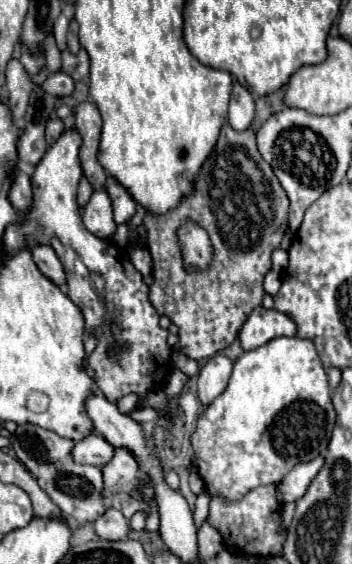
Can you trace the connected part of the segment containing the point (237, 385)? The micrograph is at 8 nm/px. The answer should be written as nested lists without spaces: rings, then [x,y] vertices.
[[[276,337],[272,341],[268,341],[266,345],[262,347],[256,347],[252,351],[244,351],[236,363],[234,363],[234,371],[232,371],[232,377],[230,377],[230,383],[226,387],[226,391],[216,397],[206,409],[204,413],[198,417],[198,423],[196,423],[196,431],[192,433],[192,447],[194,447],[194,453],[196,453],[196,465],[198,465],[198,473],[206,485],[206,491],[212,495],[212,497],[224,497],[226,501],[240,501],[248,491],[260,487],[260,485],[268,485],[268,483],[274,483],[278,485],[298,463],[308,463],[312,461],[314,457],[318,455],[324,455],[326,449],[328,449],[328,443],[330,443],[330,437],[332,437],[332,429],[336,425],[336,415],[334,415],[334,407],[332,407],[332,399],[330,399],[330,387],[328,387],[328,377],[326,377],[326,371],[322,367],[322,361],[312,345],[310,339],[300,339],[300,337]]]

